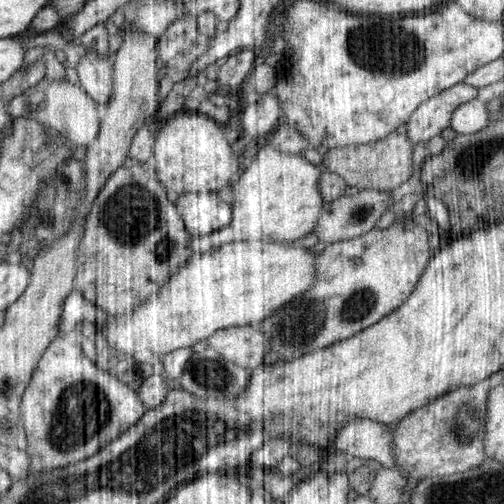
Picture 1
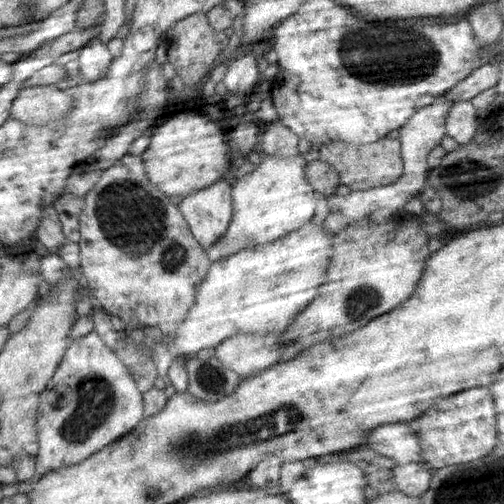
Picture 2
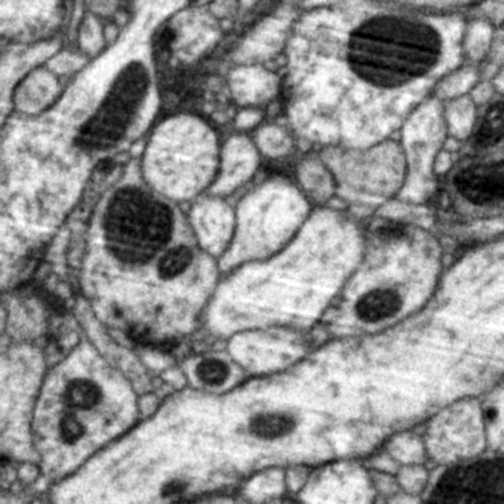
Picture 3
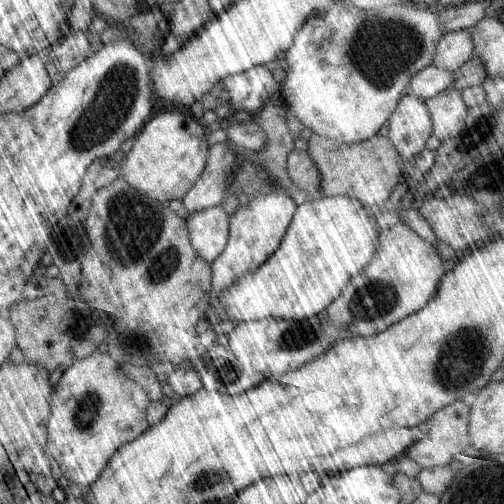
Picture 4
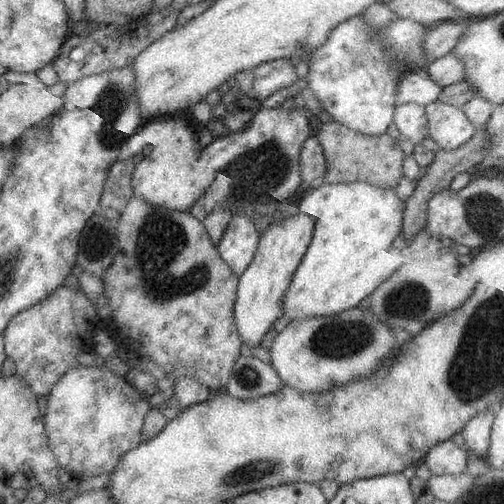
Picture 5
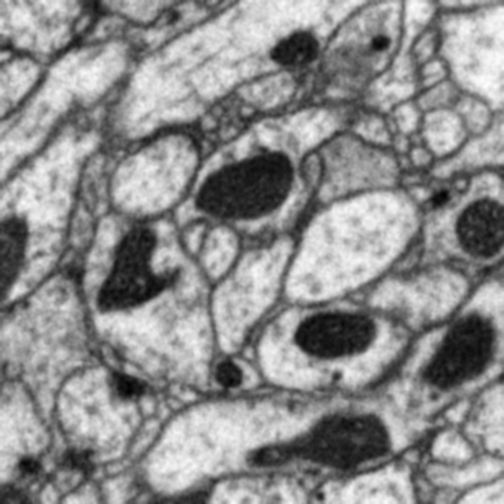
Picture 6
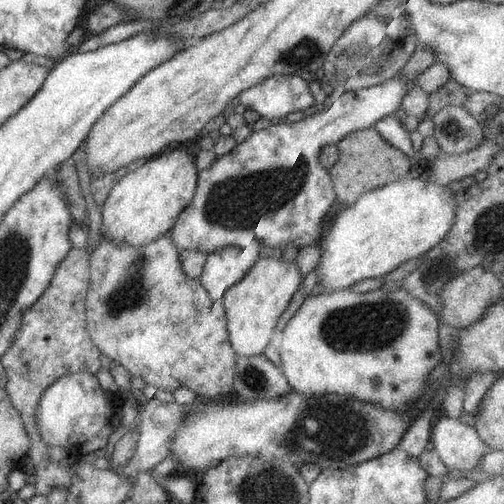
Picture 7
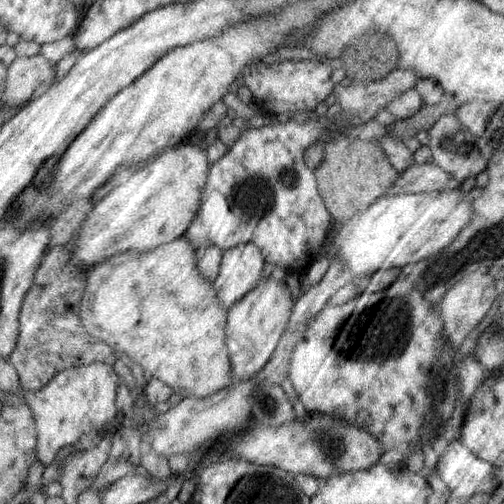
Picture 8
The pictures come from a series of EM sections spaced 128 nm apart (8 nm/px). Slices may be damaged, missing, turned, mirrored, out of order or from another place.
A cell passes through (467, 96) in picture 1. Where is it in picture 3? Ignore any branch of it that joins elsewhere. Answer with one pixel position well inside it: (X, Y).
(422, 135)

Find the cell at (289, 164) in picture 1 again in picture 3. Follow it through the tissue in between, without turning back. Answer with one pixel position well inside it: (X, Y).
(267, 218)

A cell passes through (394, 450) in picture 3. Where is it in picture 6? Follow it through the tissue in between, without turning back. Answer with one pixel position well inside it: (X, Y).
(448, 446)

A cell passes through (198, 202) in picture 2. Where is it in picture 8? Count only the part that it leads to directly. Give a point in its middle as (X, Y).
(242, 268)

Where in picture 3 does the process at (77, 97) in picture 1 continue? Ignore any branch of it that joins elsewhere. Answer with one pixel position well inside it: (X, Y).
(38, 91)

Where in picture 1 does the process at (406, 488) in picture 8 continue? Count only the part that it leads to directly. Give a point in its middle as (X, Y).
(321, 497)

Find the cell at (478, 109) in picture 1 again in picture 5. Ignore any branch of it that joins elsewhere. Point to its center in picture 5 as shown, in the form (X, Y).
(448, 128)

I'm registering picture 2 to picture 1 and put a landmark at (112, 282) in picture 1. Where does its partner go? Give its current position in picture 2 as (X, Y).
(123, 281)

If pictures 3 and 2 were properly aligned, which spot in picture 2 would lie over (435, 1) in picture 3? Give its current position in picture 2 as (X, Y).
(435, 13)

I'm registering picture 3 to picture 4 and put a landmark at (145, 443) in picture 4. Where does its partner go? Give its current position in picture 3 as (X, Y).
(134, 440)

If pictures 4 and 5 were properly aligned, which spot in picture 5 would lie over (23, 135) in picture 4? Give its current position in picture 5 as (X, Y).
(45, 144)

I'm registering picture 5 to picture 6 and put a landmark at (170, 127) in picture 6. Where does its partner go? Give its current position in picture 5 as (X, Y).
(164, 121)

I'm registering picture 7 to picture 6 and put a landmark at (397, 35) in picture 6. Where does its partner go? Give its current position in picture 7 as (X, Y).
(411, 29)

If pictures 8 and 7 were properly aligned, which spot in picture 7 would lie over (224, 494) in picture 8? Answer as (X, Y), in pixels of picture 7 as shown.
(231, 482)

